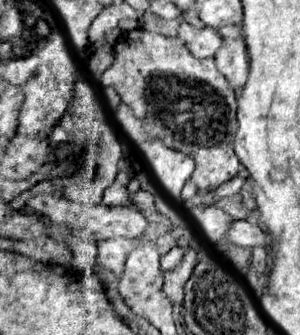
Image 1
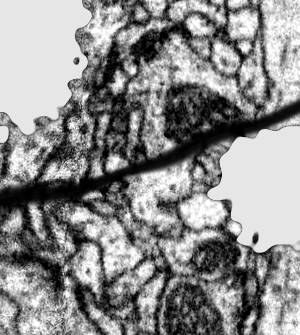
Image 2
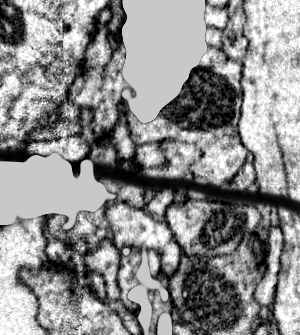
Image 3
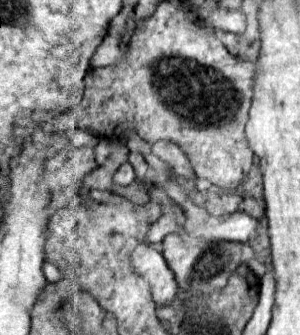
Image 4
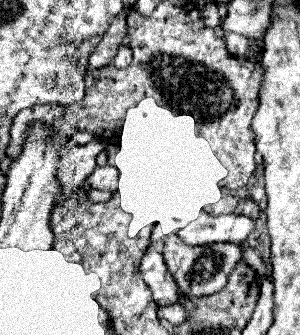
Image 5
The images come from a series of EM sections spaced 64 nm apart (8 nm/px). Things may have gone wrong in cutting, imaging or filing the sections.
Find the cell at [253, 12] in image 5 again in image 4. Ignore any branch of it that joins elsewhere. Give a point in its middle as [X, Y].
[234, 21]

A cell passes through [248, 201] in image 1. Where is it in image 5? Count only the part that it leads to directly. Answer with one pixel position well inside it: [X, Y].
[250, 209]

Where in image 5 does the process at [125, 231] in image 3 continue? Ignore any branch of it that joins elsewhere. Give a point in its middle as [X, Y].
[164, 289]

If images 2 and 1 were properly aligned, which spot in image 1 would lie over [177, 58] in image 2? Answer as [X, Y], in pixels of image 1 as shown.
[151, 46]

